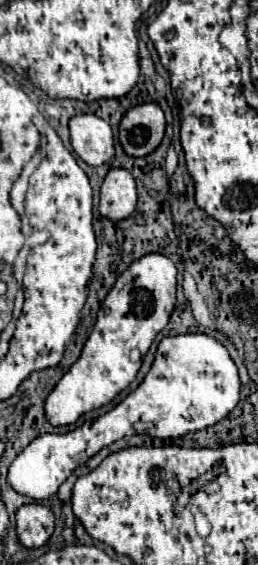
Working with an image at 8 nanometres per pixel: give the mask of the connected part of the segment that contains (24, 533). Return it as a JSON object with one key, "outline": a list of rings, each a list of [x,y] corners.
{"outline":[[[26,504],[16,512],[16,532],[26,548],[44,546],[56,528],[56,516],[42,504]]]}

